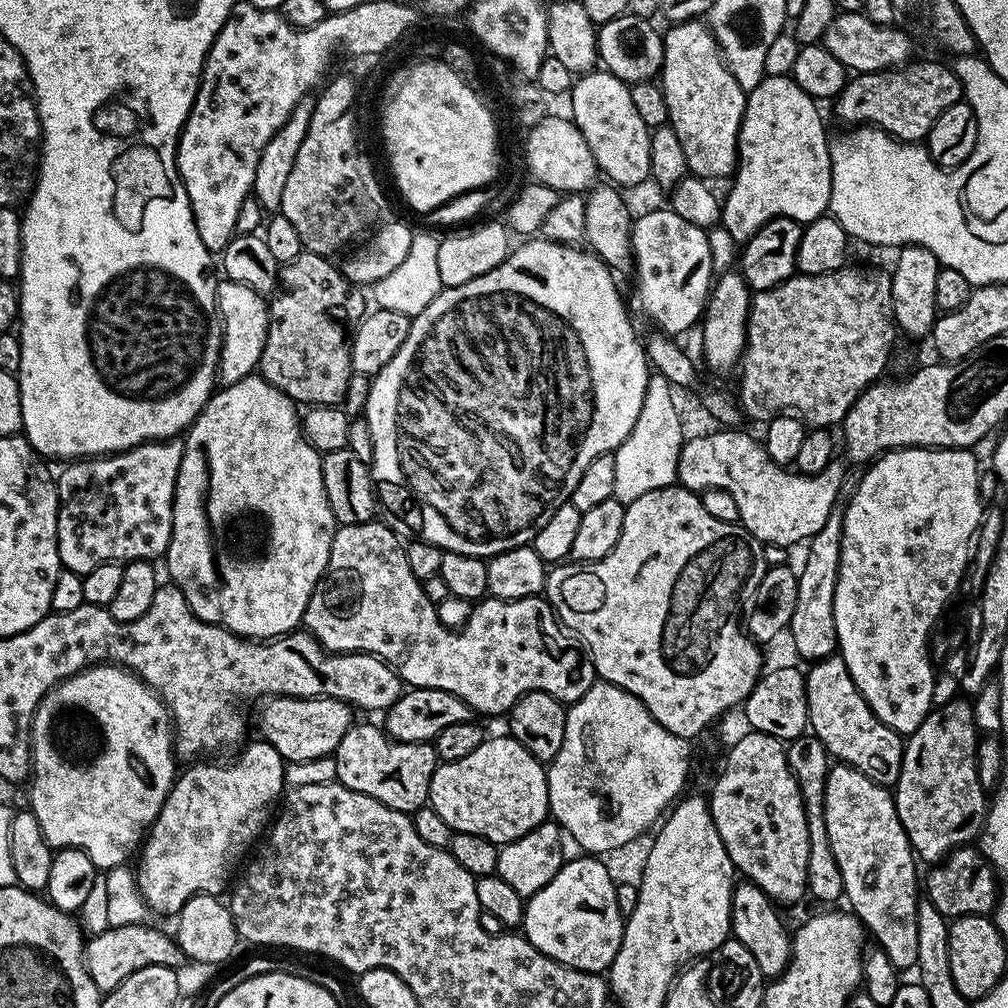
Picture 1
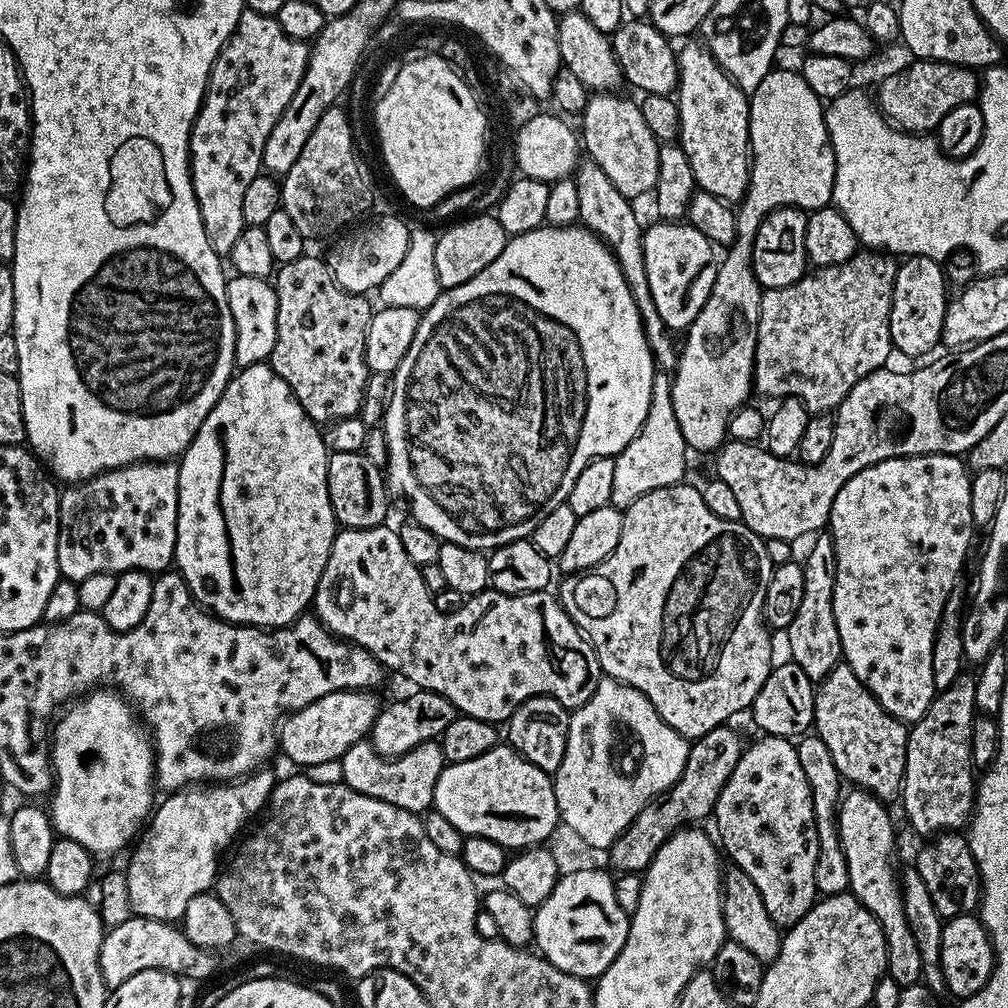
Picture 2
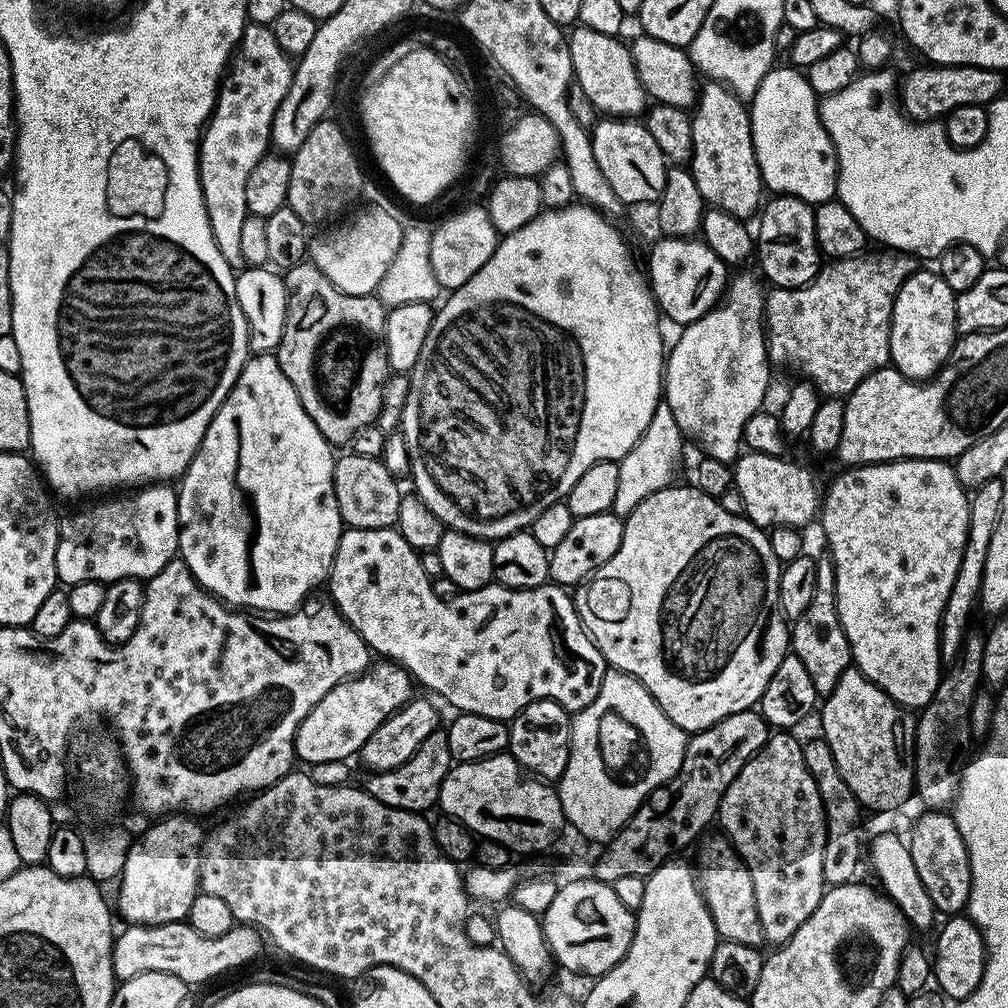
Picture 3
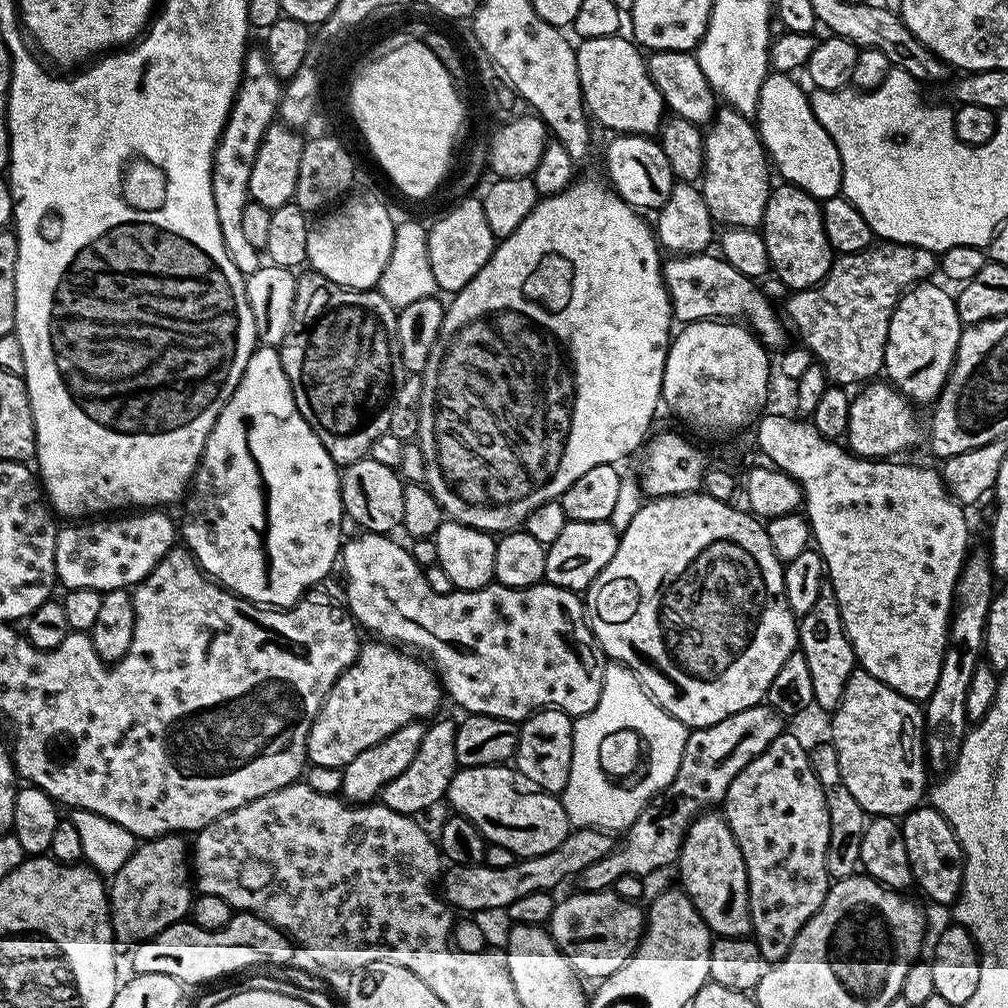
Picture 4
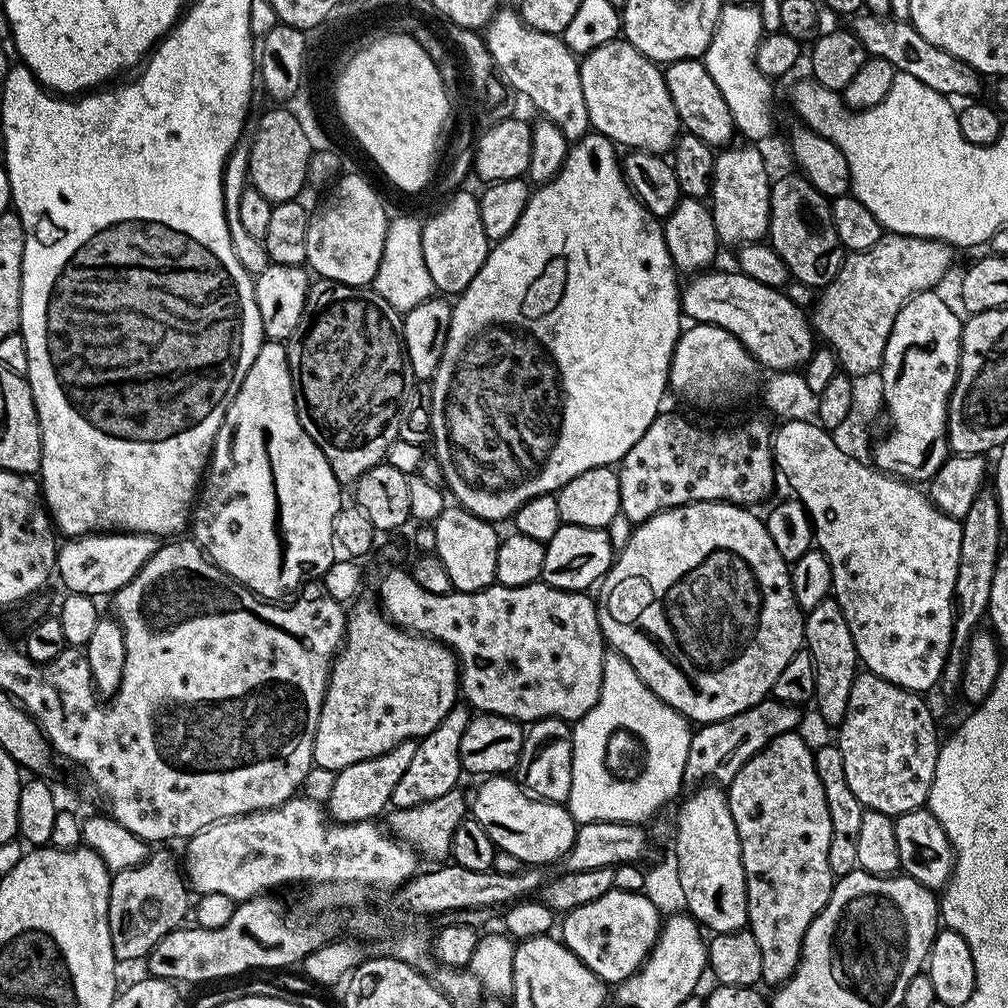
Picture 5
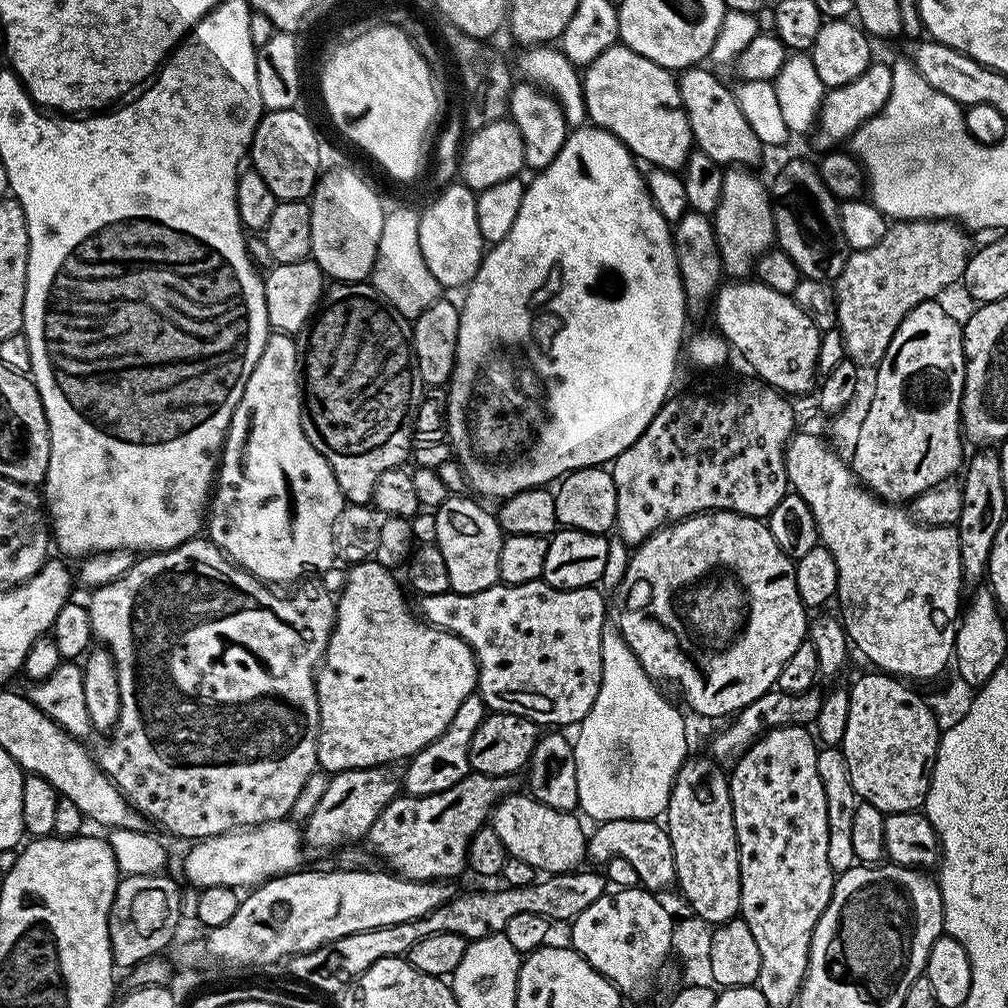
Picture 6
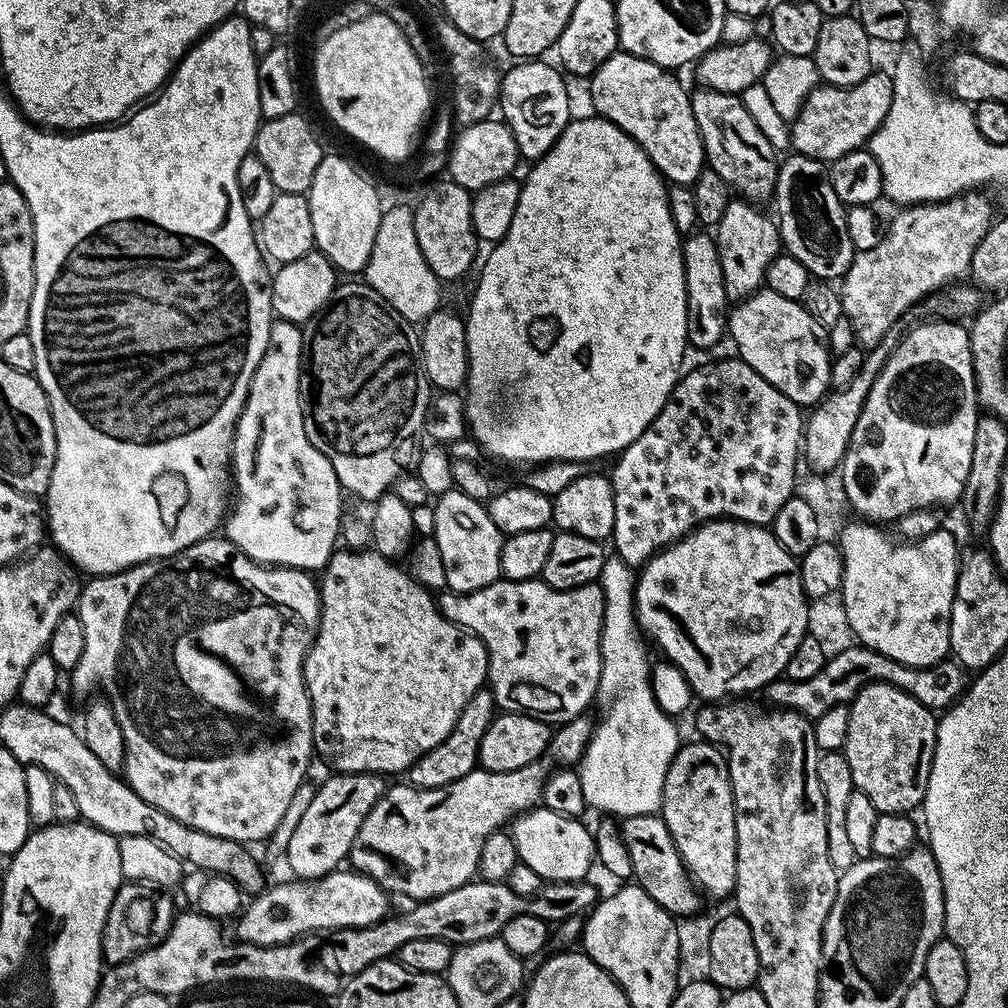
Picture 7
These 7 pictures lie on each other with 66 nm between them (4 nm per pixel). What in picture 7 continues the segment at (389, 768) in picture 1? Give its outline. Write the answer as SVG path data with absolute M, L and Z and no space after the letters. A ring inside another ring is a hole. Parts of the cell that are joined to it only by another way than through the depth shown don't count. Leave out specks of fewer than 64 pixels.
M487 686L479 688L474 694L474 698L470 698L470 702L466 702L462 714L458 714L458 722L454 726L454 730L450 730L450 734L443 742L434 746L434 750L422 754L422 758L418 758L418 762L414 762L408 769L407 783L414 788L441 788L450 786L450 782L466 778L466 774L477 771L482 736L486 734L486 730L490 730L492 721L496 719L497 715L498 709L492 689Z

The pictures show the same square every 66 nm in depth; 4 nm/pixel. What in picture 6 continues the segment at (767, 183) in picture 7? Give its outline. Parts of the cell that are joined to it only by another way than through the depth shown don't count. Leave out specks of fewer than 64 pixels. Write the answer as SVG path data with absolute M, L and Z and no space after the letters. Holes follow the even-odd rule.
M704 66L683 69L679 73L678 83L695 147L710 154L710 158L714 158L714 162L721 166L756 166L752 164L763 158L766 148L743 117L735 91L731 87L728 89L714 73L707 72Z

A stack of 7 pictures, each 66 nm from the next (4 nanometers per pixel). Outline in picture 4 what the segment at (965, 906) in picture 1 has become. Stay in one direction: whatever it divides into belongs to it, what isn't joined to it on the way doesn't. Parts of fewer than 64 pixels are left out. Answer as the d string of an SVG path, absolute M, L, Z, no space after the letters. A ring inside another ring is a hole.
M921 806L913 808L902 817L900 829L902 838L906 841L906 854L910 857L915 887L920 887L936 904L955 904L964 881L964 851L950 822L946 822L946 818L937 808Z

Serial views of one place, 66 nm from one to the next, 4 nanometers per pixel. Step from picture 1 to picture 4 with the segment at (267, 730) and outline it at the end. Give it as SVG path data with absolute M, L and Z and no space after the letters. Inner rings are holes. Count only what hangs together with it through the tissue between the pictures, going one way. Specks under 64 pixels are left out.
M387 642L372 643L376 644L365 643L361 647L356 661L344 669L343 674L336 679L334 686L325 696L320 712L310 726L307 758L309 765L317 764L343 770L349 762L358 758L358 754L362 754L362 750L370 750L370 746L382 742L384 738L394 734L394 730L407 724L427 721L437 715L435 712L440 704L440 696L442 700L442 685L435 671L419 655L411 651L401 650Z

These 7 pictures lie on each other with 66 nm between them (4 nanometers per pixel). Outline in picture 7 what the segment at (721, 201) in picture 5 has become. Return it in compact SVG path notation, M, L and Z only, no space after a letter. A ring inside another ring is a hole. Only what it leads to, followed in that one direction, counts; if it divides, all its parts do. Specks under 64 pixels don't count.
M732 198L715 221L718 258L722 262L722 278L729 301L739 302L761 291L766 284L770 262L781 255L780 229L777 221L769 213L768 216L757 205L743 198Z

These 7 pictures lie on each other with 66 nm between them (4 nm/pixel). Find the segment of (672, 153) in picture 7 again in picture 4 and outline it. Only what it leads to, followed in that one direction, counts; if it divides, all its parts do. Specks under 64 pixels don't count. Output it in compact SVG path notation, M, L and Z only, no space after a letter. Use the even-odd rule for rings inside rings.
M617 34L606 38L590 38L580 40L576 48L576 65L580 89L584 95L584 107L591 119L596 120L604 128L609 128L612 134L655 137L660 125L666 119L664 95L654 86L648 73L648 61L645 53L627 35Z

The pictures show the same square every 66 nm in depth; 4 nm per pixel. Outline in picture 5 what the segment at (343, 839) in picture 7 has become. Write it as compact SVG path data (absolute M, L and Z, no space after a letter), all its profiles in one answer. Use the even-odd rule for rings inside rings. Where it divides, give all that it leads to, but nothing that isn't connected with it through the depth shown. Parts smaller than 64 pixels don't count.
M404 740L394 746L394 750L386 750L386 754L378 754L366 762L354 762L354 766L346 766L336 773L334 790L330 790L326 805L327 815L337 824L353 824L359 820L375 821L376 815L391 805L394 786L398 786L402 774L406 774L410 767L416 745L415 740Z

